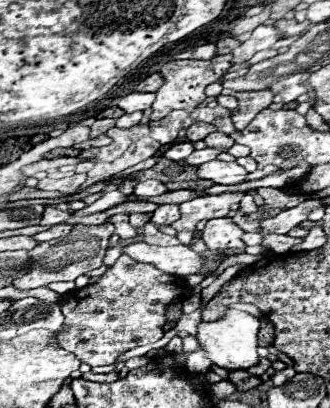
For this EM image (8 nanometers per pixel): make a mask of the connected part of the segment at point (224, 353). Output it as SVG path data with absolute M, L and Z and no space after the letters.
M227 309L225 315L217 321L201 321L197 327L197 341L205 355L219 367L235 371L235 369L249 369L257 365L259 355L257 355L257 333L259 333L259 319L253 315L239 311L239 309Z

